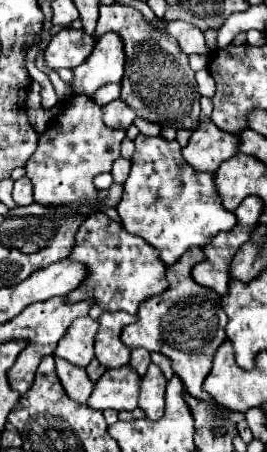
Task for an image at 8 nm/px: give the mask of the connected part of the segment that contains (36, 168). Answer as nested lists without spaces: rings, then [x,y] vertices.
[[[69,95],[59,103],[59,115],[55,115],[47,131],[39,135],[37,151],[25,165],[27,177],[35,187],[35,203],[69,207],[77,217],[81,217],[81,207],[97,209],[101,203],[93,177],[111,171],[113,161],[119,159],[119,145],[123,139],[123,129],[109,129],[103,125],[101,107],[91,97]]]

